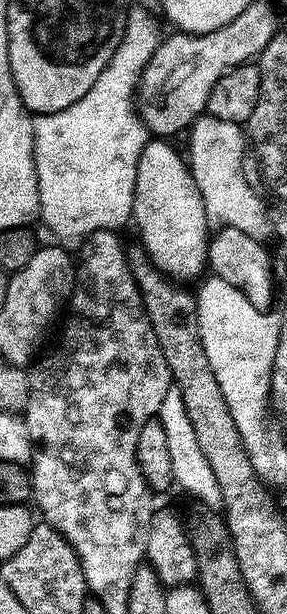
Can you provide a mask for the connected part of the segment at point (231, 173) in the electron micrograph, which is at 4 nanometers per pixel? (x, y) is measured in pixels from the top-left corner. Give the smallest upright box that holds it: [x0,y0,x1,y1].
[190,114,270,241]

